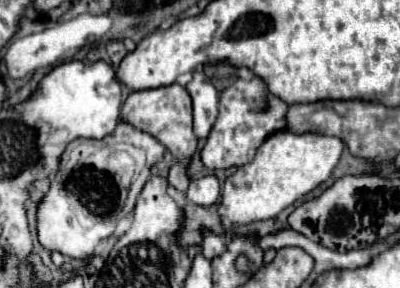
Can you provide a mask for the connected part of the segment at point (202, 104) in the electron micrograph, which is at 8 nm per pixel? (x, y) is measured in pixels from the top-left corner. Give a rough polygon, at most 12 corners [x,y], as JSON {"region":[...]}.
{"region":[[202,67],[192,71],[194,133],[208,137],[218,117],[218,91]]}

